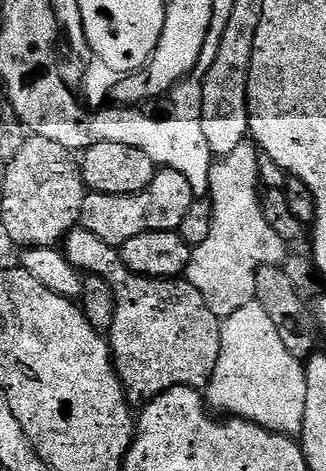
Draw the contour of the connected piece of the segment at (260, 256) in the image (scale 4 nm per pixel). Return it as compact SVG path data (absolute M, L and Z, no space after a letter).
M248 140L239 143L231 155L214 160L213 170L209 176L209 202L213 205L211 219L211 235L207 235L204 243L199 243L189 254L187 279L207 299L207 307L218 317L224 319L235 315L239 307L247 307L247 303L255 300L255 275L265 265L280 266L287 256L287 243L275 235L275 227L267 223L267 215L261 210L263 184L261 185L261 161L256 144Z

